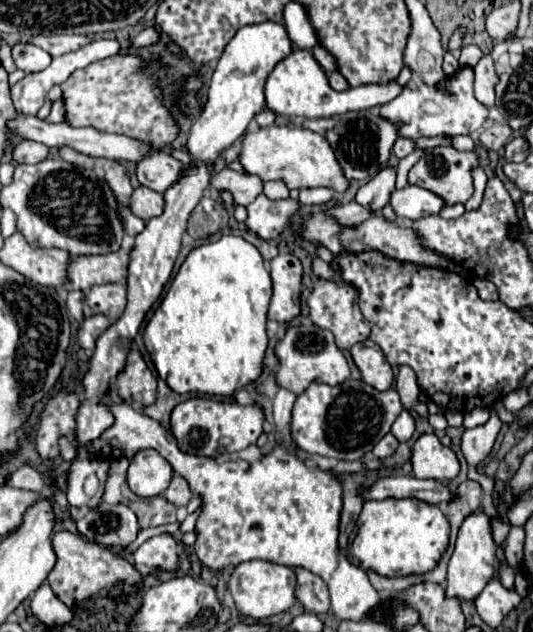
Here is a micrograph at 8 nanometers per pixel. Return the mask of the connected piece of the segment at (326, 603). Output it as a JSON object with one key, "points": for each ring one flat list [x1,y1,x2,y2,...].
{"points":[[294,568,298,584,296,584,296,600,314,614,326,614,330,610,330,596,324,580,304,568]]}

